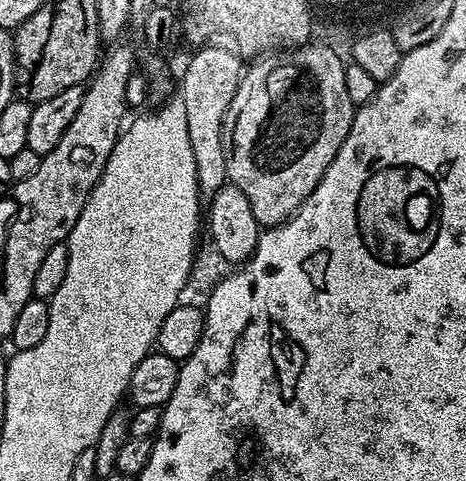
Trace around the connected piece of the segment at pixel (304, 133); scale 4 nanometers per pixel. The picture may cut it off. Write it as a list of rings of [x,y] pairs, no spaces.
[[[329,44],[324,50],[301,53],[284,50],[259,55],[243,71],[236,96],[232,96],[232,104],[228,104],[222,125],[226,176],[229,185],[240,188],[240,192],[248,196],[259,227],[280,226],[302,207],[316,184],[320,184],[324,172],[328,172],[328,164],[332,164],[352,128],[356,107],[344,84],[346,66],[335,50]]]

